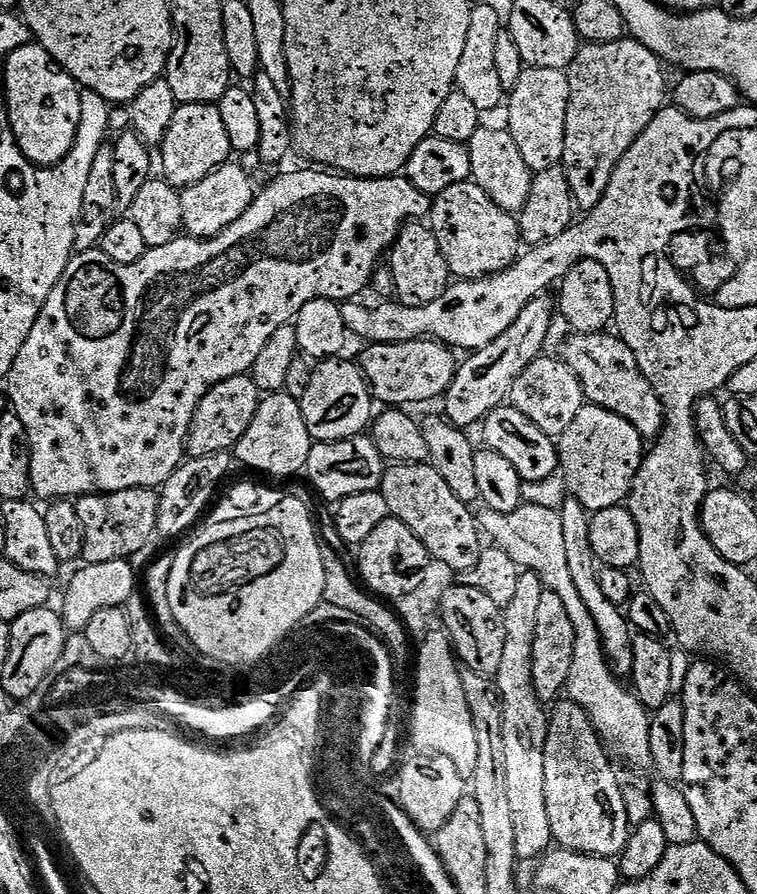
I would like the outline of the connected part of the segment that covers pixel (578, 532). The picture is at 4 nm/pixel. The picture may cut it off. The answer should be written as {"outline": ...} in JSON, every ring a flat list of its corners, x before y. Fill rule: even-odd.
{"outline":[[571,498,565,499,564,505,559,505,560,521,562,522,562,539,566,545,566,562,570,569,570,579,578,590,579,597,586,604,586,610,590,612,590,618,594,620,594,626,600,635,601,646,604,648,604,656,608,659,608,665,618,678,628,678,632,674,632,638,633,629,630,627,629,618,602,590,598,561,590,546,590,526,592,516,580,502]]}

